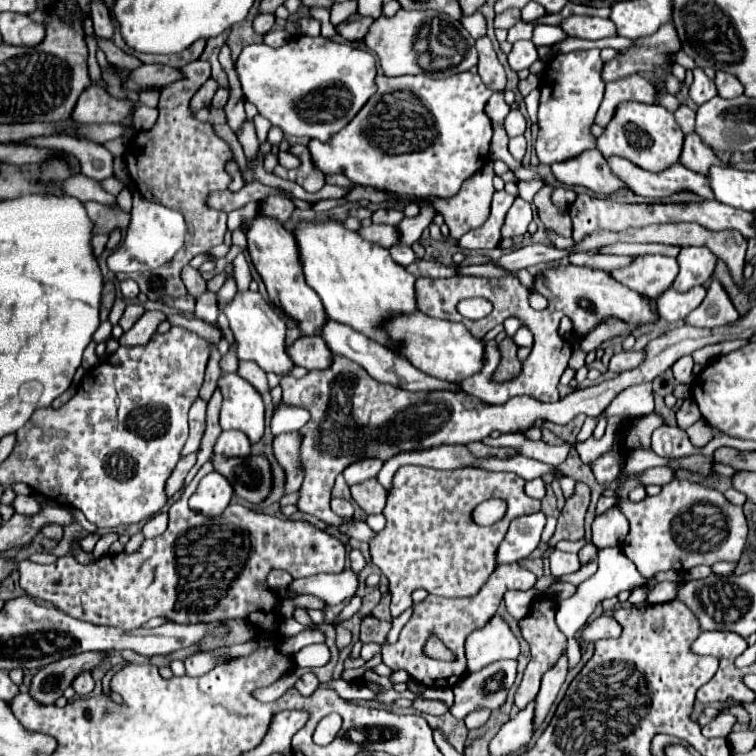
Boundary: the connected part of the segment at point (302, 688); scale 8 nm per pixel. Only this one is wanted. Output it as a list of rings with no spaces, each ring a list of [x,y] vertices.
[[[306,672],[304,676],[300,676],[298,682],[294,684],[294,688],[296,688],[302,696],[310,696],[310,694],[316,690],[316,686],[318,686],[318,680],[316,680],[316,676],[310,674],[310,672]]]

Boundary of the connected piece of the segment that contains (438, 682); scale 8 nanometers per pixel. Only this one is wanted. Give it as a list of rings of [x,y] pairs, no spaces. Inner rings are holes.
[[[502,564],[490,574],[486,584],[476,596],[470,598],[440,598],[440,596],[426,596],[422,602],[416,602],[412,606],[412,616],[406,622],[406,626],[400,632],[400,638],[394,646],[382,646],[382,662],[390,666],[392,670],[404,668],[416,682],[424,686],[454,686],[460,682],[466,674],[466,658],[464,658],[464,642],[468,634],[472,634],[478,628],[484,628],[488,620],[496,614],[498,604],[502,602],[502,596],[506,590],[530,590],[536,584],[536,576],[528,572],[526,568],[518,564]],[[434,632],[436,638],[444,642],[448,650],[454,652],[454,660],[432,660],[424,654],[424,644]]]

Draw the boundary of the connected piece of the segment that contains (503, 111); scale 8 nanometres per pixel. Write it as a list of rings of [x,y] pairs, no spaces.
[[[494,92],[486,104],[486,114],[492,120],[492,124],[502,124],[508,112],[510,112],[510,106],[504,100],[504,92]]]

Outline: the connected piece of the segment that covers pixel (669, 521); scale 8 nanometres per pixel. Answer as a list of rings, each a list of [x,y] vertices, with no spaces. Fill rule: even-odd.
[[[672,480],[670,484],[662,486],[662,492],[658,496],[646,496],[642,502],[630,502],[630,500],[616,500],[616,496],[600,496],[598,500],[598,514],[608,510],[614,504],[620,504],[620,510],[630,522],[630,532],[624,540],[624,554],[636,562],[636,568],[642,576],[650,578],[660,570],[684,570],[698,564],[714,564],[714,562],[736,562],[740,558],[740,552],[746,542],[748,526],[742,512],[742,506],[736,506],[724,498],[722,492],[702,486],[690,480]]]

